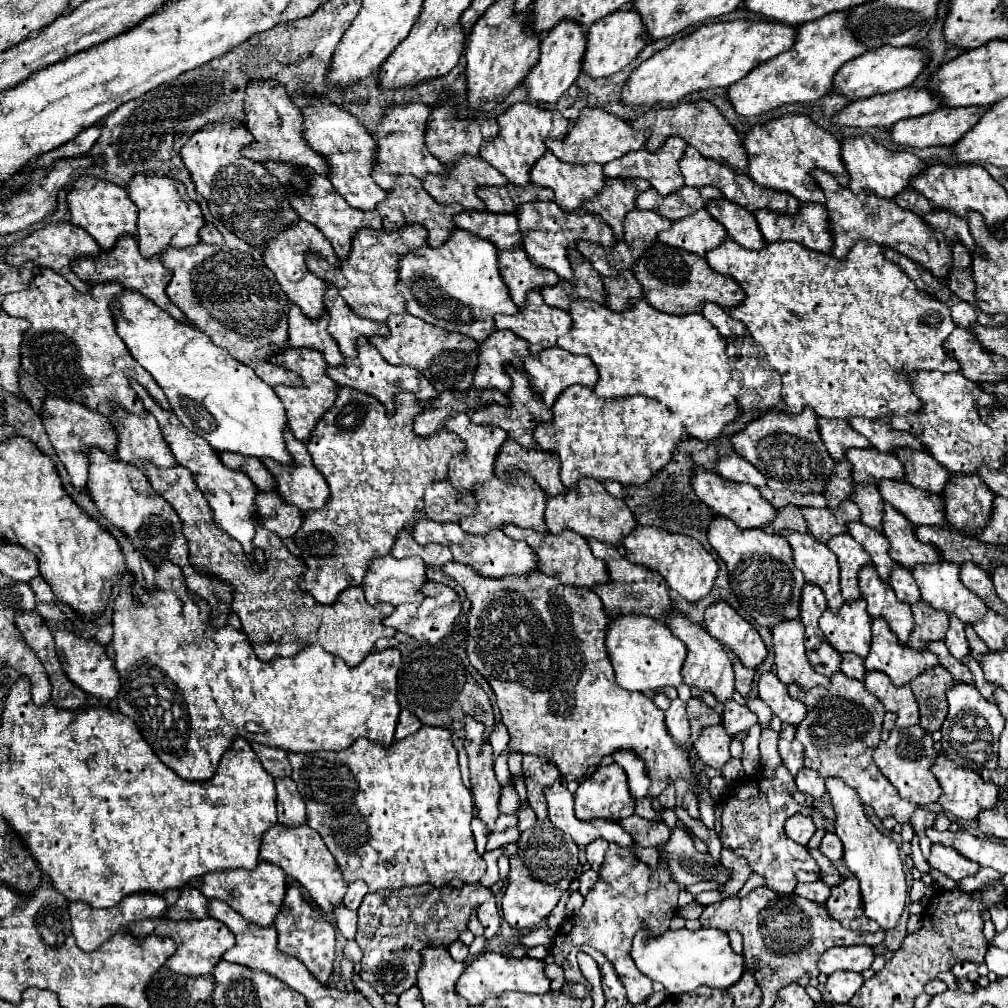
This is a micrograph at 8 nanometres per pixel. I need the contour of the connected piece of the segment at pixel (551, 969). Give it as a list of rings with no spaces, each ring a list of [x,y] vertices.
[[[547,965],[545,973],[547,973],[547,977],[551,979],[551,991],[561,991],[563,981],[565,981],[565,977],[563,977],[563,967],[561,967],[561,965]]]

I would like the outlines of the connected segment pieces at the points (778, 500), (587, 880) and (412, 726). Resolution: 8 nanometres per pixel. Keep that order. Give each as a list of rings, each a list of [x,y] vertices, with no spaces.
[[[763,487],[759,491],[761,491],[761,495],[775,509],[783,509],[787,505],[795,505],[795,507],[817,507],[817,509],[827,507],[827,499],[823,495],[801,495],[801,493],[787,493],[787,491],[771,491],[769,487]]]
[[[587,869],[587,871],[583,871],[581,873],[581,877],[579,877],[579,893],[585,897],[593,887],[595,887],[595,881],[597,881],[597,873],[593,871],[593,869]]]
[[[403,709],[401,711],[401,715],[399,715],[399,723],[397,723],[397,731],[395,731],[395,739],[399,741],[399,739],[405,739],[407,735],[413,735],[413,733],[417,733],[421,729],[421,723],[419,723],[419,719],[411,713],[411,711],[407,711],[407,709]]]

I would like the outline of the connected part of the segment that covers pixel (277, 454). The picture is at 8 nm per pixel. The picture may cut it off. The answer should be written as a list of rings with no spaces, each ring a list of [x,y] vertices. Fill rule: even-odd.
[[[123,291],[121,297],[113,303],[113,315],[117,321],[117,333],[131,351],[131,355],[139,361],[139,365],[151,373],[157,385],[167,395],[173,413],[179,421],[199,437],[203,437],[215,451],[231,451],[251,457],[269,457],[281,465],[293,465],[293,457],[285,445],[285,427],[287,427],[287,411],[279,397],[275,395],[273,387],[261,381],[251,367],[235,361],[225,349],[213,345],[209,337],[193,325],[183,325],[175,321],[169,313],[153,305],[153,301],[145,299],[139,293]]]

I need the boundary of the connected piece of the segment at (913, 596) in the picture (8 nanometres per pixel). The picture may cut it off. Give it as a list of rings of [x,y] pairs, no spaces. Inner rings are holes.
[[[899,565],[893,567],[889,585],[893,587],[893,591],[899,597],[899,601],[903,601],[907,605],[915,605],[921,599],[921,593],[919,593],[919,589],[915,585],[915,579],[913,579],[911,571],[907,571],[907,569],[899,567]]]

